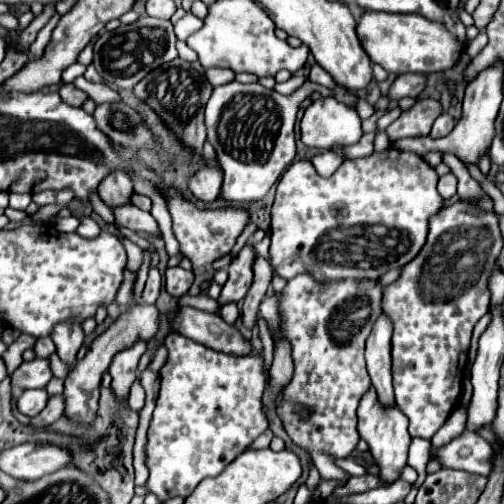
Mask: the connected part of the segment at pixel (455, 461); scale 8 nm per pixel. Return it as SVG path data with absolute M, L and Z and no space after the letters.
M462 432L450 444L436 452L436 458L444 468L456 468L470 474L490 476L494 468L494 448L488 440L474 432Z

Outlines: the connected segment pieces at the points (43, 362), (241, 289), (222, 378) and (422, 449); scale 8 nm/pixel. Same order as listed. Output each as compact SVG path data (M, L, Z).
M36 358L32 362L22 362L14 374L10 374L12 378L12 388L16 390L32 390L32 388L44 388L50 378L50 366L46 358Z
M250 242L232 260L232 264L228 268L230 270L230 278L224 284L220 300L218 300L220 304L238 302L238 300L242 300L246 296L246 292L250 290L252 280L254 280L254 272L252 272L254 258L256 258L256 248L254 248L254 242Z
M176 332L166 336L164 346L168 358L160 368L160 396L148 428L150 476L144 484L160 502L188 498L200 480L218 476L268 426L262 410L262 358L222 354Z
M412 438L410 444L410 454L408 454L408 464L418 472L415 487L419 488L426 478L426 464L428 464L428 454L430 454L430 440L422 438Z

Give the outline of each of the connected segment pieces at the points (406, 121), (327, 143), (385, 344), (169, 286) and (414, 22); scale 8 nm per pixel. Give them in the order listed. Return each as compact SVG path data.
M424 98L418 100L410 110L402 112L398 120L394 120L388 128L386 134L390 140L406 138L406 136L428 136L434 120L442 114L442 104L434 98Z
M318 98L304 110L300 134L306 146L320 150L328 150L334 142L356 144L362 138L360 116L336 98Z
M382 312L374 322L372 334L366 340L366 364L372 378L372 386L378 392L380 402L394 404L392 374L390 374L390 350L392 350L392 320Z
M174 266L174 268L168 268L166 270L166 290L168 294L180 298L188 292L188 288L192 286L194 282L194 272L190 270L184 270L180 266Z
M368 10L360 16L356 32L370 60L394 74L446 72L458 64L468 48L468 42L460 42L444 24L432 22L420 14L384 14Z

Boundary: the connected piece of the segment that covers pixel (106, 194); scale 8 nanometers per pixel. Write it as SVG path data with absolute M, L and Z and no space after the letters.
M114 170L100 182L98 192L100 192L100 198L110 206L124 204L132 194L132 182L124 170Z

